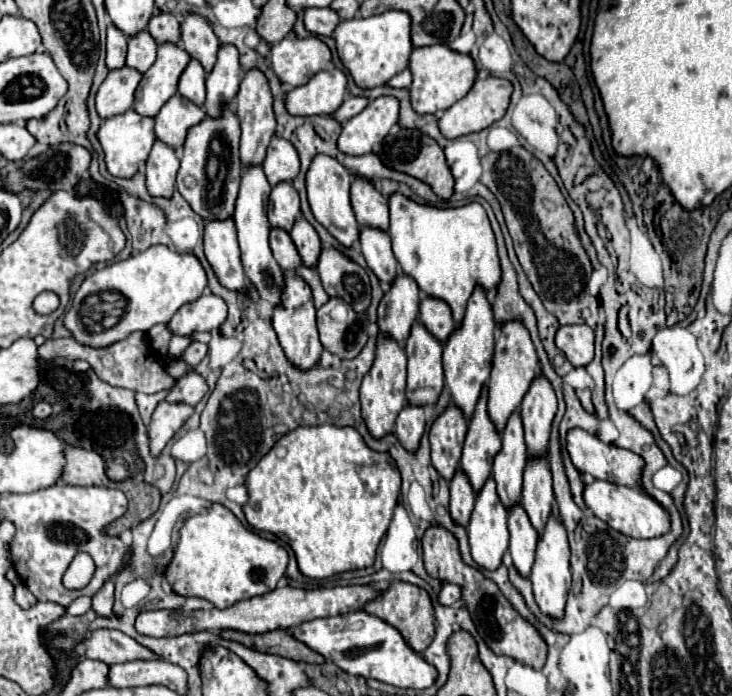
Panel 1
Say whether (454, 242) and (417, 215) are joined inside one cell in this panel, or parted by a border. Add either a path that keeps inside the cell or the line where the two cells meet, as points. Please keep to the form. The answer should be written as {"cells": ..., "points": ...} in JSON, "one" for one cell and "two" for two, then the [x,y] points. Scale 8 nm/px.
{"cells":"one","points":[[435,234]]}

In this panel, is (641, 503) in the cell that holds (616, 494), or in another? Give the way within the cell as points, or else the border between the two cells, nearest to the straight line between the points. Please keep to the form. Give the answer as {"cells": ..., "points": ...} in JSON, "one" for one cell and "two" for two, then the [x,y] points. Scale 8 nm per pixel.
{"cells":"one","points":[[629,507]]}

